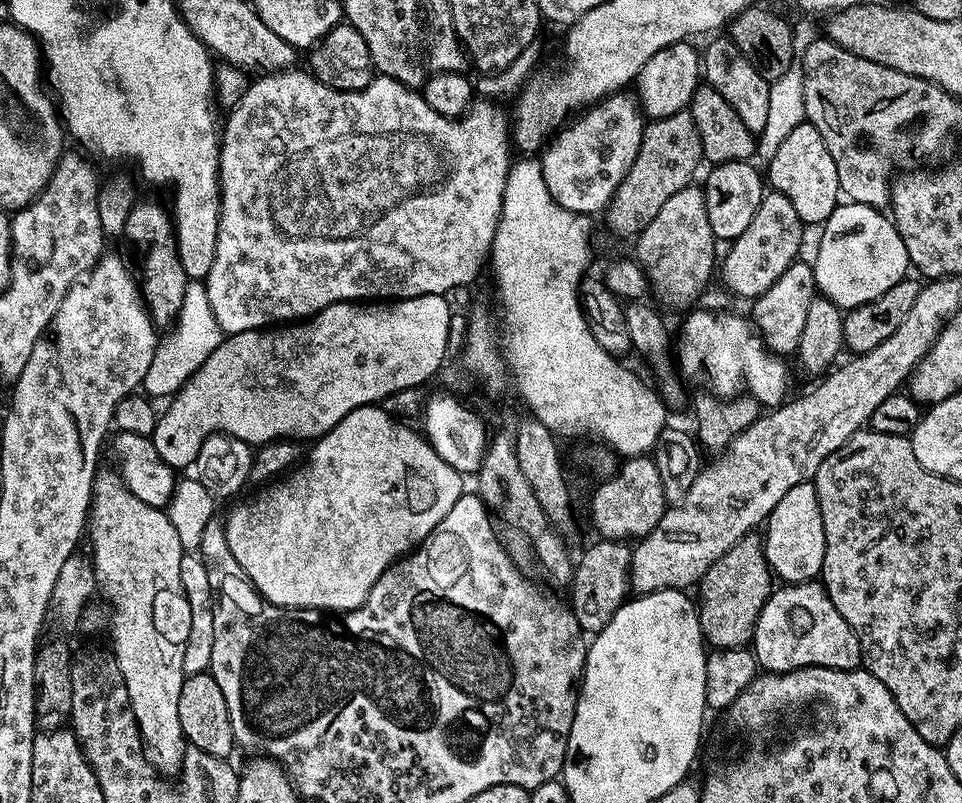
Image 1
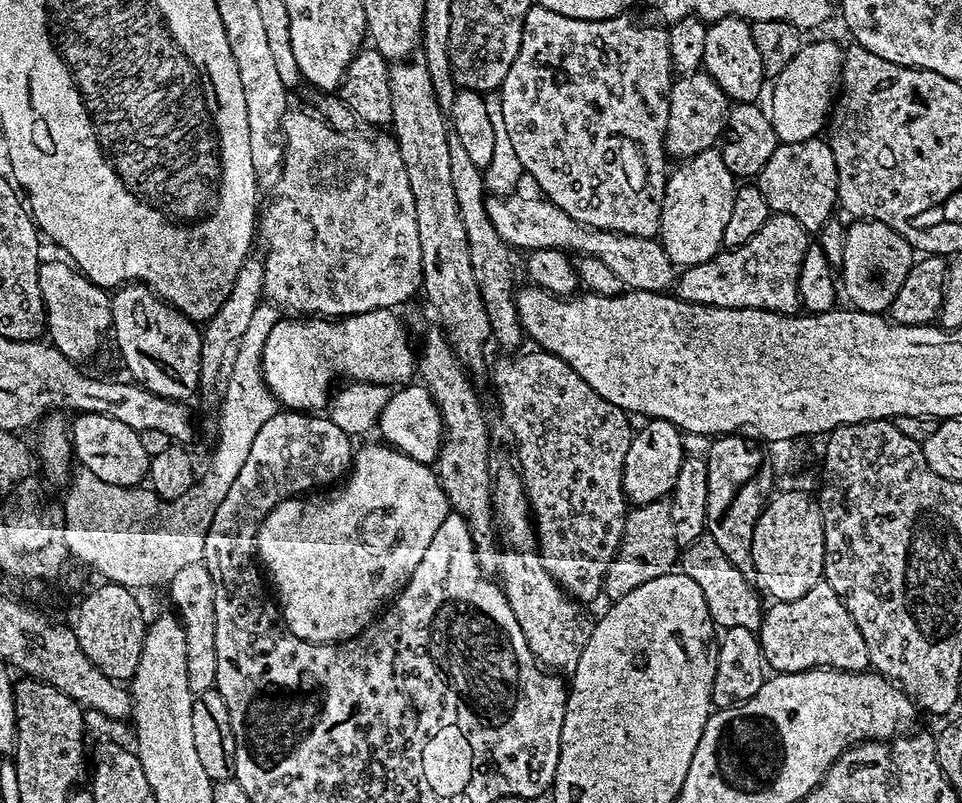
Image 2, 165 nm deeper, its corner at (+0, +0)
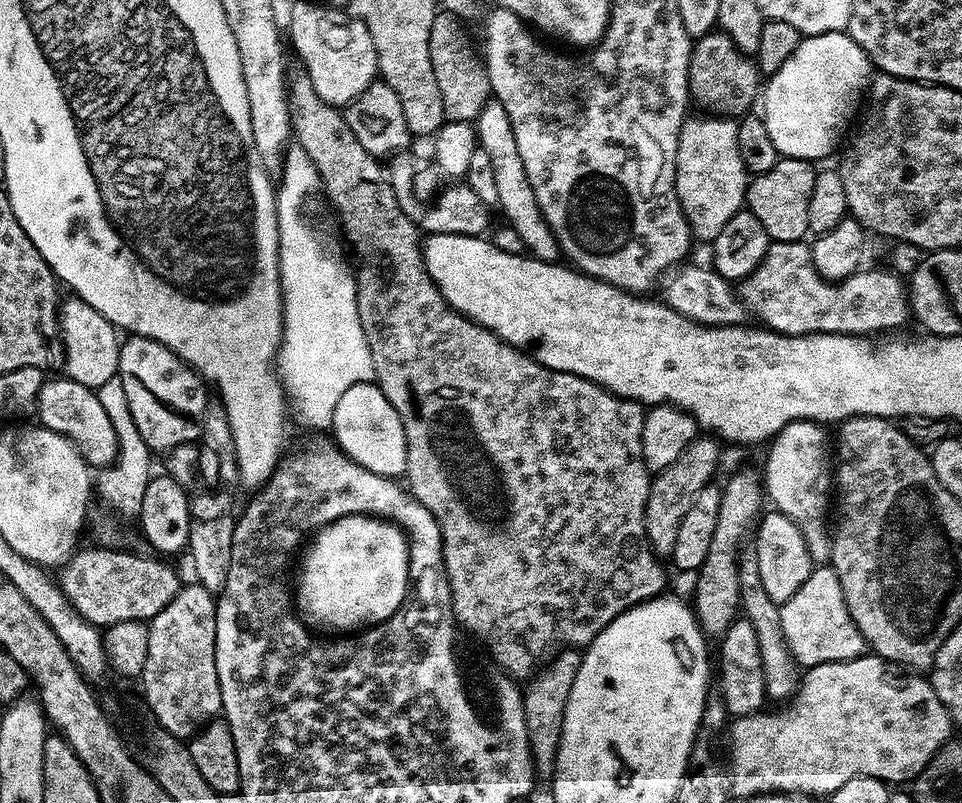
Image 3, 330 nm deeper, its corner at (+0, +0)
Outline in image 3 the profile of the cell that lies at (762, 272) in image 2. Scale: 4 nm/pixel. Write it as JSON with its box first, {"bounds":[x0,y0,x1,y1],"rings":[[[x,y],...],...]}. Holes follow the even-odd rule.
{"bounds":[738,240,910,337],"rings":[[[781,240],[769,243],[766,254],[762,258],[760,265],[753,270],[750,275],[744,280],[739,281],[738,295],[741,300],[744,301],[744,307],[749,313],[752,312],[757,316],[757,321],[760,321],[763,325],[766,325],[771,331],[781,332],[783,336],[810,336],[810,335],[845,335],[845,336],[867,336],[871,337],[872,332],[888,332],[891,328],[900,328],[907,320],[910,320],[910,304],[906,299],[906,284],[903,279],[897,273],[884,268],[868,268],[863,270],[857,270],[852,273],[851,276],[841,280],[839,282],[833,282],[825,280],[824,277],[818,274],[818,270],[814,266],[812,261],[812,249],[804,240],[795,240],[794,242],[782,242]]]}

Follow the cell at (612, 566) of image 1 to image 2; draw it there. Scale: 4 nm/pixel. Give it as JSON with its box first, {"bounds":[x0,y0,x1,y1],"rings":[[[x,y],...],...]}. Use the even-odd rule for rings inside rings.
{"bounds":[603,499,682,602],"rings":[[[670,499],[629,507],[628,516],[624,519],[622,540],[616,547],[616,557],[610,562],[604,575],[603,595],[615,602],[638,590],[638,586],[646,586],[646,582],[662,578],[677,567],[681,551],[682,545],[676,540],[674,522],[670,518]]]}

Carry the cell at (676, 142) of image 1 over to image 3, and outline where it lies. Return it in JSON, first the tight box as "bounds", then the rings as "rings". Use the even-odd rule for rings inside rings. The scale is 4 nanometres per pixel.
{"bounds":[688,30,762,118],"rings":[[[714,30],[692,45],[692,57],[688,67],[688,91],[691,99],[700,104],[713,104],[715,111],[736,118],[747,113],[752,103],[757,103],[762,92],[762,77],[756,61],[751,55],[740,51],[740,47],[725,32]]]}

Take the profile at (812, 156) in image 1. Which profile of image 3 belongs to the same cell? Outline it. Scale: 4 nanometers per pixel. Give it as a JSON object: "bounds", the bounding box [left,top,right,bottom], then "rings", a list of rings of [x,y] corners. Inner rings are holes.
{"bounds":[746,158,816,242],"rings":[[[782,158],[770,170],[749,179],[746,208],[762,222],[762,230],[766,230],[769,241],[794,242],[809,235],[810,194],[814,194],[816,173],[813,161]]]}

